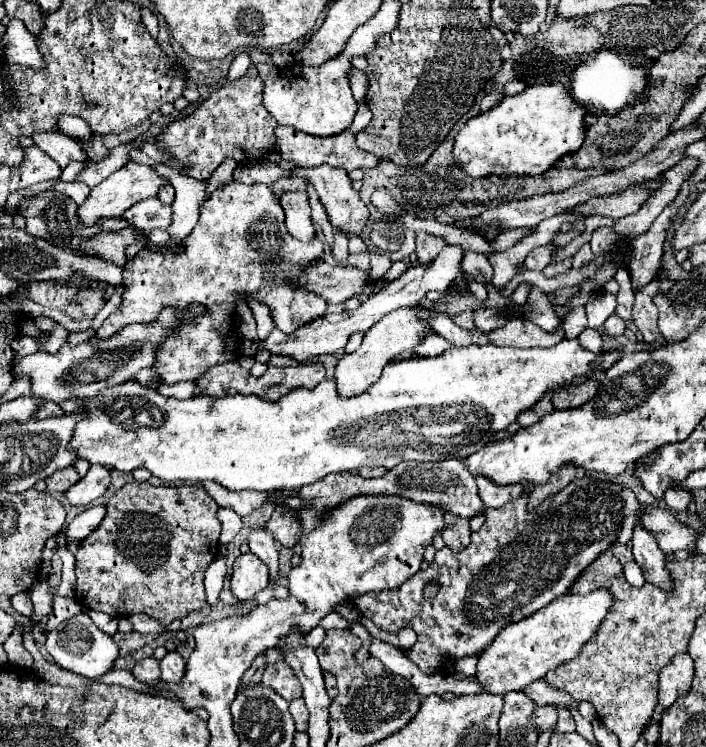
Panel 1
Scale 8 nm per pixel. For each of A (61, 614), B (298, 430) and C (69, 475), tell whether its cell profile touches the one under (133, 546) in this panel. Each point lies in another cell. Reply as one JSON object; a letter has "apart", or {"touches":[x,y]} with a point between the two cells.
{"A":{"touches":[78,603]},"B":{"touches":[177,482]},"C":"apart"}

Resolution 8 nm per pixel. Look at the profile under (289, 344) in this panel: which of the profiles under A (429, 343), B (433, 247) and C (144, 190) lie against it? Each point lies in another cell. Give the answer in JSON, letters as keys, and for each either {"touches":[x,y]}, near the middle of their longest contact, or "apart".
{"A":"apart","B":{"touches":[434,259]},"C":"apart"}

